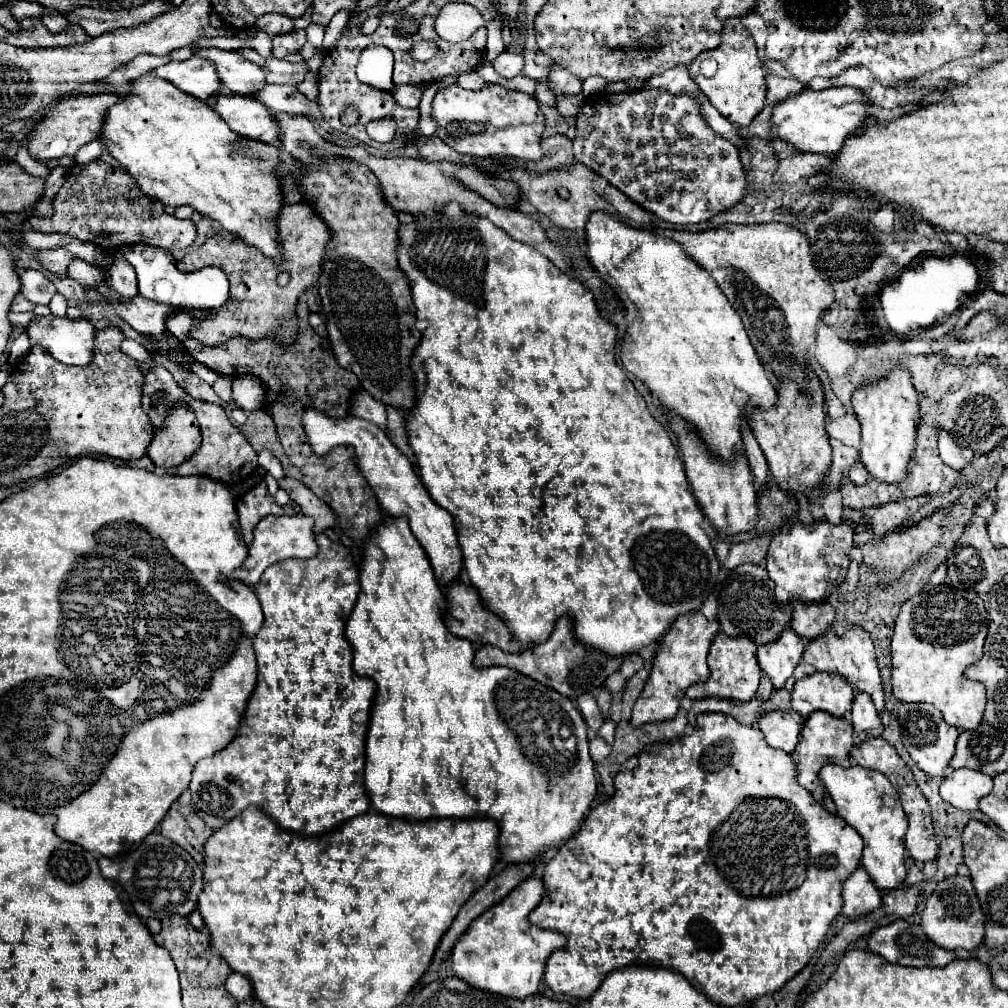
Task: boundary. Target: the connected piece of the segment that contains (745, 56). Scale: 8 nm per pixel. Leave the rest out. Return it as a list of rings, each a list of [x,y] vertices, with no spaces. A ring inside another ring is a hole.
[[[730,18],[722,32],[722,44],[716,50],[700,54],[690,66],[690,76],[698,84],[698,88],[708,96],[710,104],[734,126],[748,126],[756,114],[764,108],[766,100],[766,68],[762,66],[756,50],[756,42],[750,32],[740,24],[738,18]],[[706,58],[714,58],[718,62],[718,72],[712,78],[706,78],[700,72],[700,62]]]

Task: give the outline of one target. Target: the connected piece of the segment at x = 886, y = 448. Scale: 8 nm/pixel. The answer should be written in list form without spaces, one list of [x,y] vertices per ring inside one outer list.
[[[896,366],[886,378],[872,382],[872,386],[866,384],[856,388],[852,394],[852,406],[862,426],[860,460],[868,474],[884,482],[904,480],[904,474],[908,472],[908,460],[912,460],[918,418],[918,392],[912,386],[910,372],[902,366]]]

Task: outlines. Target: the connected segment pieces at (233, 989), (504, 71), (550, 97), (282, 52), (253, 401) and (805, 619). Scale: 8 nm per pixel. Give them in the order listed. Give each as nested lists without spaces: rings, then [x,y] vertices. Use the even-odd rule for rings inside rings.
[[[232,972],[232,974],[230,974],[226,986],[228,986],[228,992],[230,992],[234,998],[238,998],[238,1002],[252,998],[252,986],[250,986],[250,982],[248,982],[242,974],[238,974],[238,972]]]
[[[502,52],[494,62],[492,62],[494,70],[498,72],[498,76],[510,80],[518,74],[522,74],[524,70],[524,58],[522,54],[512,54],[512,52]]]
[[[538,82],[538,88],[536,88],[536,100],[542,104],[542,106],[550,106],[550,108],[556,108],[556,98],[554,94],[546,88],[544,82]]]
[[[292,30],[288,34],[280,34],[274,36],[274,48],[272,48],[272,56],[274,58],[286,58],[292,52],[298,52],[302,48],[302,44],[306,42],[306,32],[304,30]]]
[[[246,374],[233,378],[232,395],[242,410],[258,410],[266,397],[266,389],[259,378]]]
[[[824,600],[824,602],[796,602],[790,626],[792,630],[806,638],[812,640],[820,634],[824,634],[834,620],[834,608]]]

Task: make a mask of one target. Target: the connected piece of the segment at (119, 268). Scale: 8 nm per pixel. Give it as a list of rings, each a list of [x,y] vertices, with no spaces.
[[[118,260],[110,266],[108,270],[110,276],[110,284],[112,288],[126,300],[138,296],[138,288],[136,288],[136,272],[132,270],[130,262],[126,260]]]

